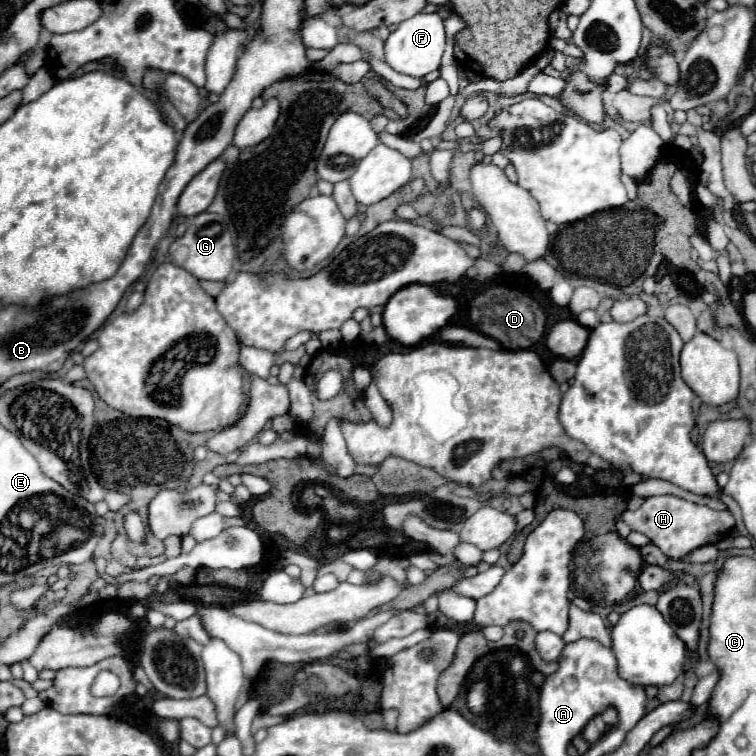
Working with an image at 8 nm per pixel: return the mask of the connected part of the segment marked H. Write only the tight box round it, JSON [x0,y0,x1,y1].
[621,495,735,561]

